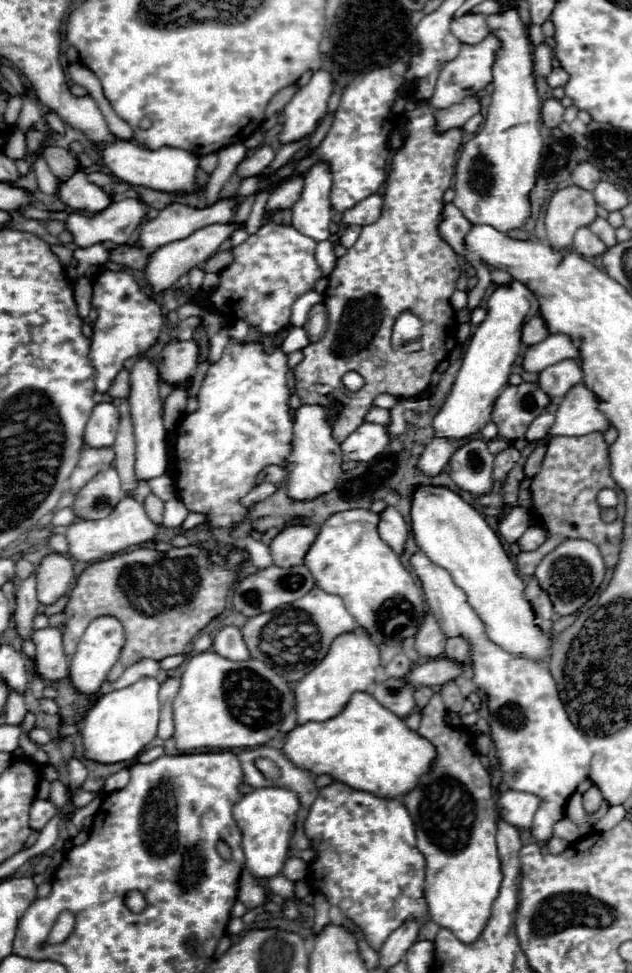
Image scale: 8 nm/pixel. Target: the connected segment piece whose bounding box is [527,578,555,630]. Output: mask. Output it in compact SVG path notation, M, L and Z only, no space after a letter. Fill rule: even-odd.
M531 578L529 586L527 586L527 600L533 604L533 610L535 610L535 622L539 628L543 630L549 630L551 624L553 624L553 604L549 600L549 594L541 588L541 584L537 582L537 578Z

